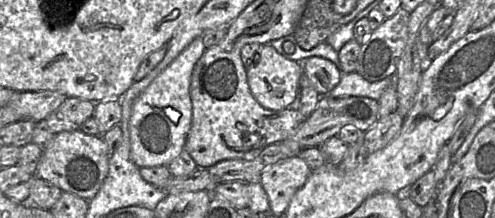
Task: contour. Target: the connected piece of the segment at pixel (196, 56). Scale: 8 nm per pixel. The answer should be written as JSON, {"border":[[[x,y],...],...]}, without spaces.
{"border":[[[202,37],[195,38],[133,103],[129,120],[130,156],[133,163],[139,168],[167,166],[185,149],[186,139],[192,124],[192,101],[190,97],[192,72],[205,50]]]}

